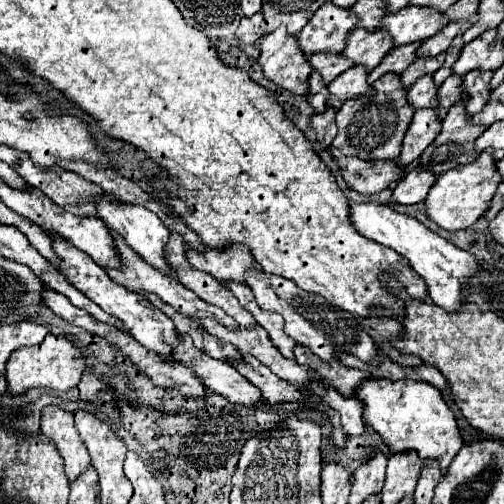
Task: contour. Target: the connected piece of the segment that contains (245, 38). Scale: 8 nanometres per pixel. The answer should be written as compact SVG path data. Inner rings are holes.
M256 13L256 15L252 15L252 17L244 17L244 19L240 21L238 31L236 31L236 33L238 33L238 39L240 39L242 47L244 47L244 51L246 51L252 59L256 59L256 53L258 53L256 41L264 35L264 33L262 33L262 21L264 21L262 13Z

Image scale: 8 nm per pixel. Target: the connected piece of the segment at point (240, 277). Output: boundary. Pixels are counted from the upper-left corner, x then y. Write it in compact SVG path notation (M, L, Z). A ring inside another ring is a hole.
M186 245L186 259L188 263L198 269L206 271L212 277L220 281L244 281L244 271L254 267L254 257L250 249L244 245L228 245L226 249L210 249L206 251L196 251Z

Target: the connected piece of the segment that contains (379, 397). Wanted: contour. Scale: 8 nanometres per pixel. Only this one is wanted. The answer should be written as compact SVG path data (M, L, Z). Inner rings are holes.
M364 379L356 387L356 397L364 405L362 417L366 425L380 433L382 441L390 447L392 453L414 449L422 459L436 459L442 473L446 473L458 449L464 445L454 421L454 413L444 403L440 391L430 383L414 379Z

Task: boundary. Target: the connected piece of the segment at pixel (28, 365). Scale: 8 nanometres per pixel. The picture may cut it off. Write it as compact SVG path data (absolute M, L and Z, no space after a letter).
M48 333L40 345L22 347L10 355L6 363L6 379L8 379L8 389L12 393L24 393L26 389L32 389L32 387L68 391L78 385L84 369L86 369L86 361L84 361L82 349L78 349L66 337L56 337Z

